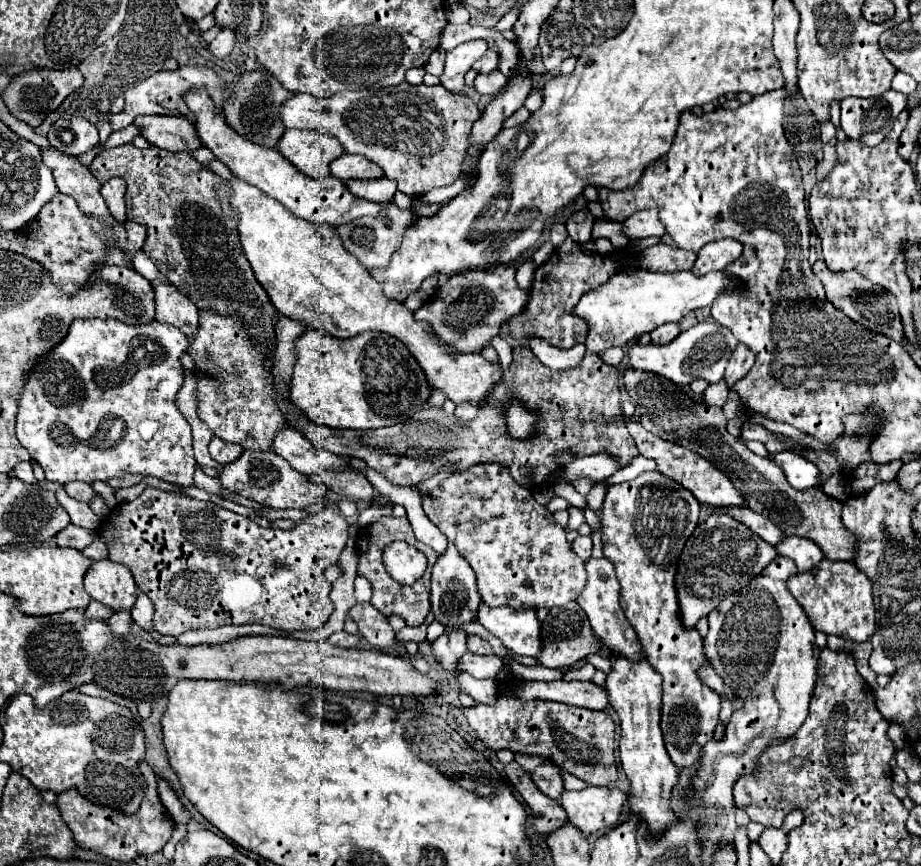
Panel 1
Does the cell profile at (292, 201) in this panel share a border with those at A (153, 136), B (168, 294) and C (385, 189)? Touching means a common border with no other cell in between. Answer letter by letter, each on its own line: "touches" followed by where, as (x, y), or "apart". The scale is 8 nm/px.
A: touches (198, 134)
B: apart
C: touches (361, 197)

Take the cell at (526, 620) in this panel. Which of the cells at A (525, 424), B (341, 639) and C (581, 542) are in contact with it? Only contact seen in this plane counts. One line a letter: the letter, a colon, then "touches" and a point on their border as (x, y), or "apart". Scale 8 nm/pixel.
A: apart
B: apart
C: apart

